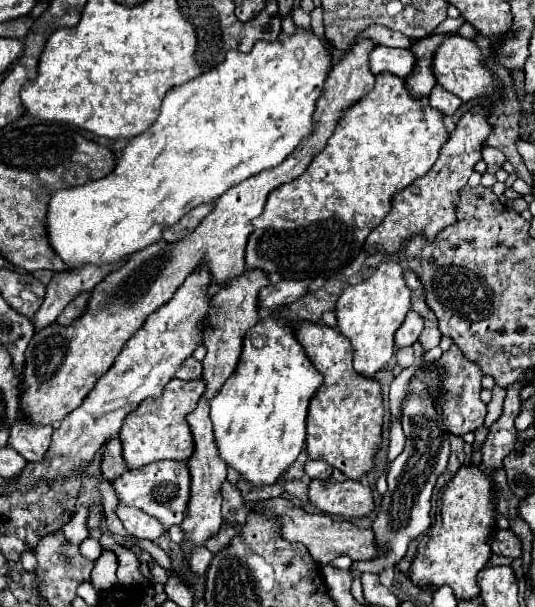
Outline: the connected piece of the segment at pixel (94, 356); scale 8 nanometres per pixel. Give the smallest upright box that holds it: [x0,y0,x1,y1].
[22,40,374,424]

